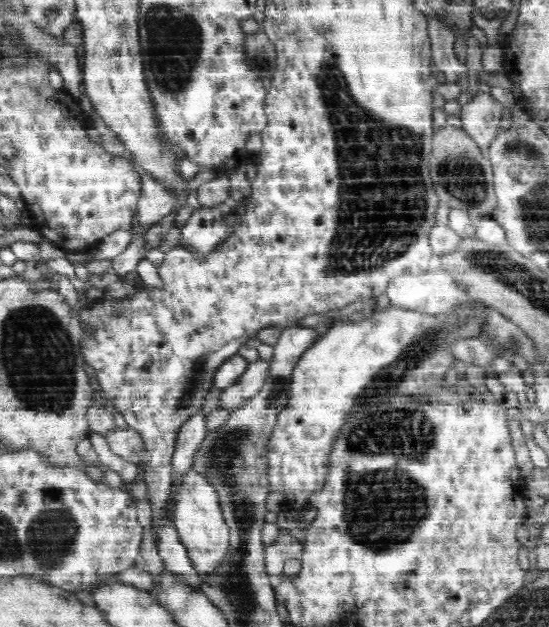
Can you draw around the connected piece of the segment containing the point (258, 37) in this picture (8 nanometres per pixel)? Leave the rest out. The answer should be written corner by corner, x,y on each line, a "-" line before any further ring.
264,31
246,34
244,52
247,53
248,65
261,77
263,85
268,88
276,72
277,53

